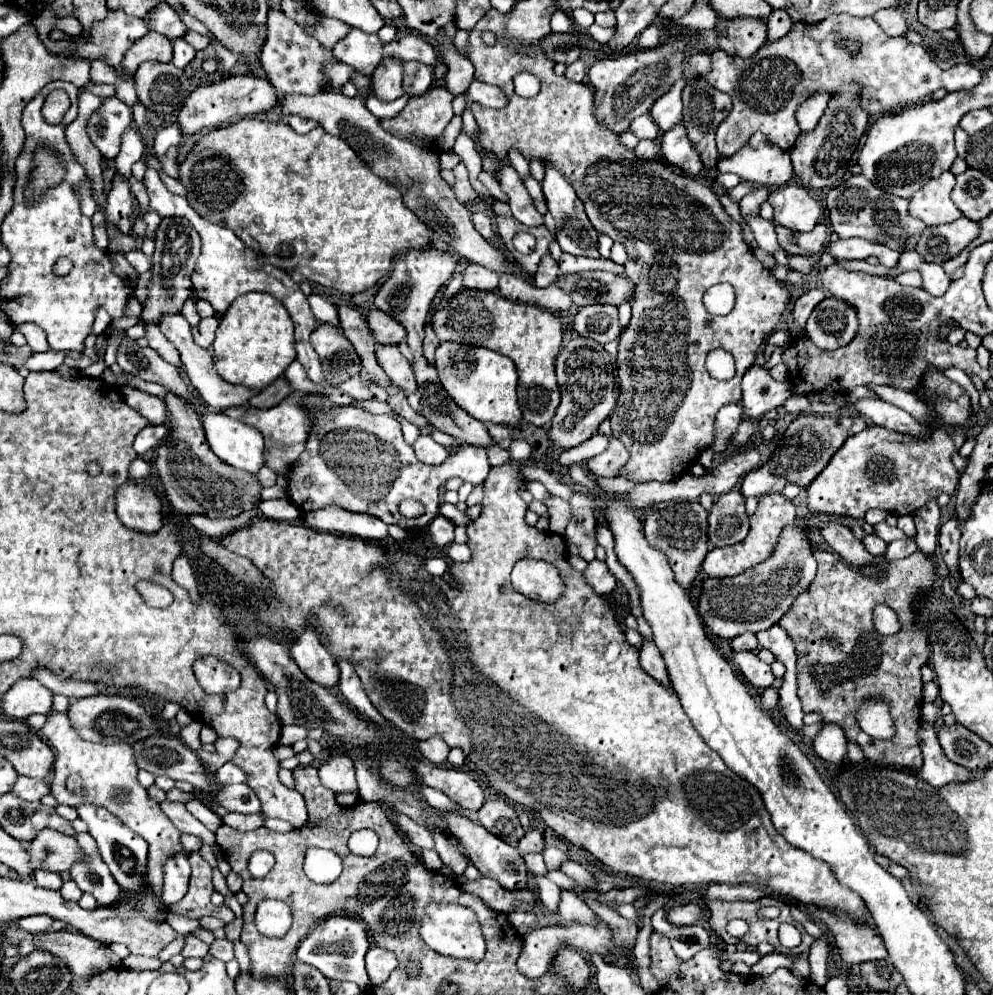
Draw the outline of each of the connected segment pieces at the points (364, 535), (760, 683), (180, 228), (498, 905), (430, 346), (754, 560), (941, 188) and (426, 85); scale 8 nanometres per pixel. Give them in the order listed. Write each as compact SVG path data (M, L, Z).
M336 506L308 512L304 520L310 528L320 532L340 532L362 540L382 540L388 536L388 524L384 524L382 520L372 518L368 514L352 514Z
M732 650L732 662L736 664L736 668L744 674L744 678L754 684L756 688L768 688L774 682L774 676L770 672L770 666L760 662L756 658L754 652L746 652L746 650Z
M164 218L156 230L156 250L154 250L154 268L152 282L148 286L148 300L142 310L142 318L146 322L158 322L158 318L166 312L180 312L186 298L192 294L192 270L196 258L200 254L200 236L192 228L192 224L184 218Z
M458 878L458 888L468 894L476 894L480 900L484 900L488 908L502 912L502 914L512 912L512 908L520 902L528 902L528 904L536 902L534 892L530 892L528 888L520 892L508 892L496 880L490 880L490 878L480 878L480 880Z
M426 326L426 338L424 338L424 352L430 352L430 364L434 362L434 350L438 346L436 334L432 330L432 326Z
M766 494L764 498L758 500L756 514L750 518L748 536L738 544L732 544L728 548L716 548L706 554L704 564L702 564L706 576L718 576L718 578L736 576L736 574L768 560L772 556L772 550L776 550L776 540L780 538L780 532L784 530L784 526L792 524L794 520L796 520L796 508L790 500L786 500L782 494Z
M944 172L940 178L928 180L910 200L910 214L928 226L938 226L962 218L960 210L952 202L954 174Z
M405 61L404 68L412 68L412 94L422 95L434 84L434 68L422 62Z

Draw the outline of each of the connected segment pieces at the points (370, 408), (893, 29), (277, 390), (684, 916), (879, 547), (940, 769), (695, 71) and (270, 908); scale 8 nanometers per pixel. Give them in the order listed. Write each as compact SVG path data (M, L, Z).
M376 399L367 401L361 400L354 403L354 406L363 408L372 414L387 414L389 416L396 416L396 412L394 412L386 402L380 402Z
M890 8L890 10L878 10L876 12L876 22L884 28L886 34L890 36L902 36L906 34L908 26L906 26L906 18L898 8Z
M280 376L280 378L276 378L270 386L266 386L260 394L256 394L256 396L250 400L250 404L252 404L254 408L272 408L272 406L280 404L290 392L292 392L290 382L288 382L284 376Z
M698 904L676 906L668 912L668 922L676 924L676 926L692 926L692 924L706 922L706 920L708 920L708 912Z
M866 534L866 536L862 538L862 544L866 546L866 550L868 550L872 556L882 556L884 550L886 550L886 542L880 540L880 538L874 536L874 534Z
M922 720L920 730L918 730L918 740L920 740L922 754L924 754L924 764L918 770L918 778L922 778L924 782L928 782L934 788L940 788L940 786L946 786L952 782L964 784L974 778L974 774L970 770L966 770L964 766L958 766L946 758L946 754L942 752L940 744L938 744L936 730L930 722Z
M698 54L698 56L692 56L692 60L688 62L686 66L686 76L706 76L706 72L712 70L712 60L708 54Z
M262 900L256 910L256 928L268 936L284 936L292 924L290 908L280 900Z

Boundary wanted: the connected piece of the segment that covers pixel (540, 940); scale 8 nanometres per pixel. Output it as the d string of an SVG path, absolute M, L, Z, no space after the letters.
M596 916L596 924L568 922L564 926L548 926L548 928L540 928L540 930L536 930L532 934L526 934L516 966L526 978L540 978L540 976L544 976L548 972L548 968L554 962L556 954L562 948L568 948L568 946L572 946L572 948L576 948L580 952L586 952L586 954L600 954L600 956L616 954L616 944L614 944L614 936L612 936L610 926L600 916Z

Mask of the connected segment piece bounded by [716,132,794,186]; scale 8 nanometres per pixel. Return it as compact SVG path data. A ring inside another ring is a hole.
M760 132L750 136L748 144L736 154L720 156L716 168L720 172L734 172L742 180L760 182L764 186L780 186L794 176L790 154L772 146L772 142Z

